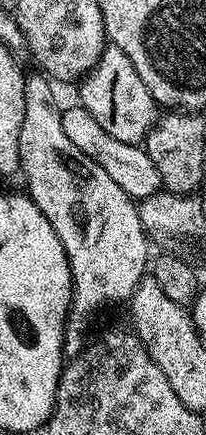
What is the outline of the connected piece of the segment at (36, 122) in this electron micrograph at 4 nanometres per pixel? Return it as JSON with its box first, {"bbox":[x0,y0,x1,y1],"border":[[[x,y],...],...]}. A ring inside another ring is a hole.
{"bbox":[19,74,151,357],"border":[[[44,74],[29,75],[25,81],[25,100],[23,101],[23,125],[19,125],[19,171],[25,174],[27,194],[35,206],[51,221],[51,229],[63,241],[63,249],[69,258],[69,268],[73,278],[73,306],[69,309],[69,318],[65,320],[64,354],[72,357],[80,355],[86,346],[85,330],[88,319],[100,307],[108,303],[121,303],[133,298],[133,290],[141,279],[146,278],[147,264],[151,259],[151,239],[140,223],[137,203],[129,198],[106,171],[99,169],[91,157],[79,153],[75,145],[63,133],[61,120],[62,104],[57,104],[57,95],[53,92],[54,84]]]}

